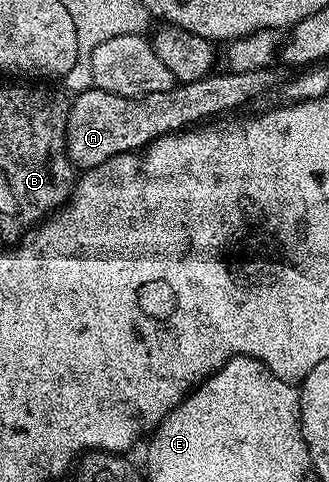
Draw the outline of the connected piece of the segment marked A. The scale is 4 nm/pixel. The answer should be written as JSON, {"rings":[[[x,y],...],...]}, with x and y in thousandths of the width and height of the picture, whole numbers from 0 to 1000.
{"rings":[[[872,135],[796,139],[757,151],[708,151],[678,143],[599,168],[535,172],[508,189],[422,197],[410,205],[331,193],[295,178],[274,180],[271,187],[225,199],[210,214],[204,315],[216,340],[243,357],[258,357],[331,334],[331,326],[356,326],[395,313],[432,313],[468,288],[535,272],[565,272],[620,251],[723,232],[714,230],[723,222],[739,222],[821,189],[824,195],[845,191],[888,156],[888,141]]]}

